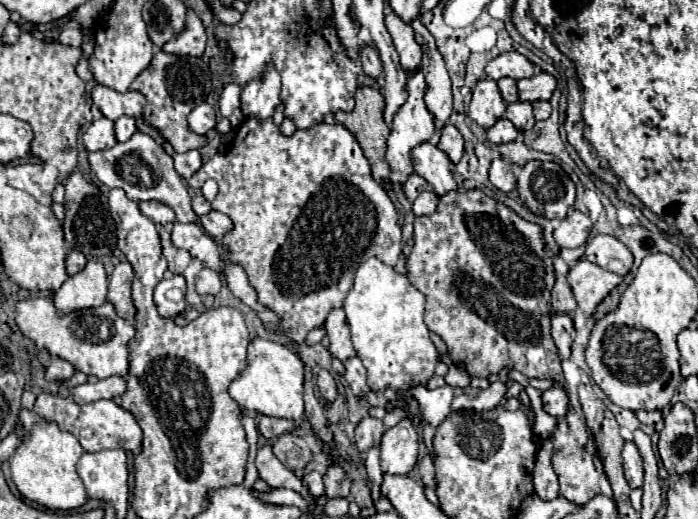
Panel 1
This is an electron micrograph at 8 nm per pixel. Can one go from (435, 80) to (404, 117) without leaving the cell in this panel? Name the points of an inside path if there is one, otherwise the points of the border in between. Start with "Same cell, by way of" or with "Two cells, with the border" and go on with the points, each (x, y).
Two cells, with the border (420, 68), (425, 77), (424, 103), (432, 114), (434, 127), (438, 133)

